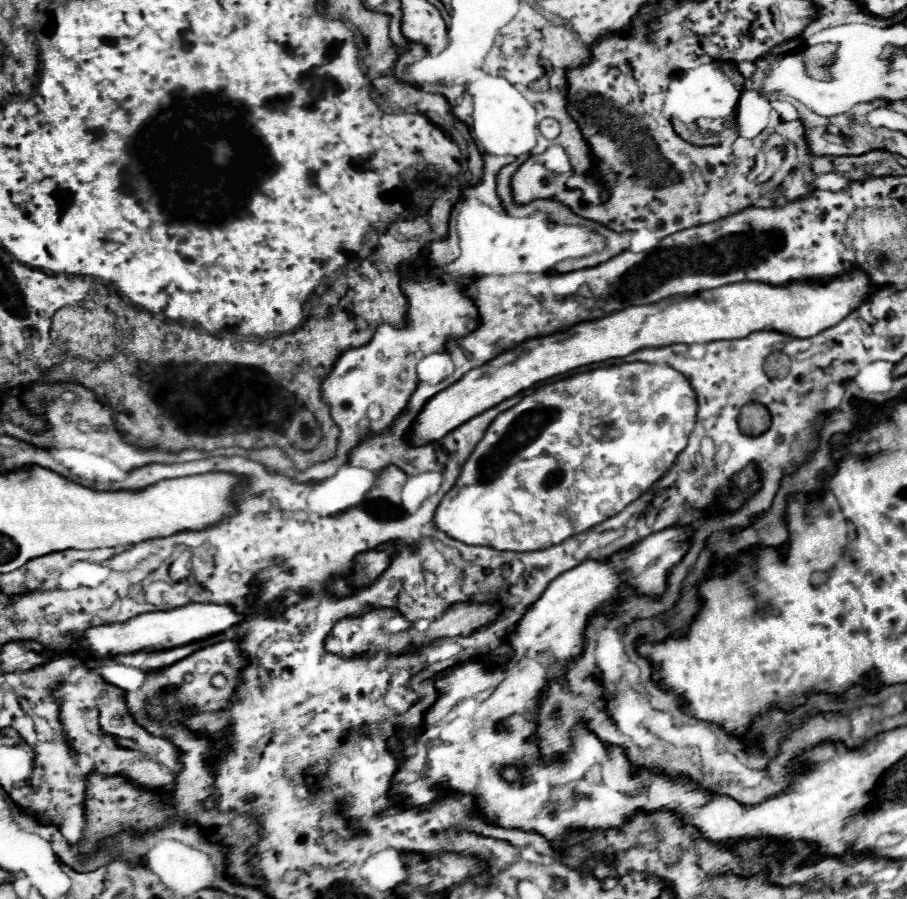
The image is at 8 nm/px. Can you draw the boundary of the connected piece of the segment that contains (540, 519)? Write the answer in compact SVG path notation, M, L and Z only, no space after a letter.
M620 363L620 365L612 365L612 367L600 367L600 369L592 369L592 371L582 371L576 375L570 375L566 379L560 379L556 383L548 383L548 385L540 385L538 389L534 389L530 395L526 395L520 403L516 403L514 407L502 411L486 429L484 437L480 439L480 443L474 447L472 455L466 459L466 463L462 465L462 473L456 481L456 485L452 487L452 491L448 491L442 499L442 503L436 509L436 527L442 529L446 535L450 535L452 539L458 539L462 543L468 545L484 545L484 547L492 547L498 551L540 551L540 549L548 549L556 543L562 543L564 539L584 533L588 529L592 529L594 525L602 523L604 519L610 519L612 515L620 513L628 503L632 503L634 499L638 499L644 491L648 491L648 487L658 481L674 463L676 455L686 447L688 443L688 435L694 429L696 423L696 393L690 387L688 379L672 369L672 367L664 367L664 365L652 365L652 363Z

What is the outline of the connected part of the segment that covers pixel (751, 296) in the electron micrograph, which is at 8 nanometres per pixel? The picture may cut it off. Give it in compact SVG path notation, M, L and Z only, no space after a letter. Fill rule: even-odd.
M852 267L848 275L836 275L836 279L828 279L824 283L798 279L786 283L784 287L772 287L760 281L742 281L710 291L700 291L696 295L678 295L652 305L628 307L604 319L576 325L566 333L530 339L518 349L506 351L494 361L468 371L460 381L436 393L422 407L404 439L408 439L412 447L436 443L468 419L518 395L520 391L530 389L544 379L606 359L626 357L648 347L744 339L756 331L778 331L794 339L814 337L820 331L834 327L836 323L846 319L852 311L856 311L856 307L860 307L860 303L864 303L864 299L868 299L868 295L872 295L872 283L868 283L868 275L860 271L860 267Z

